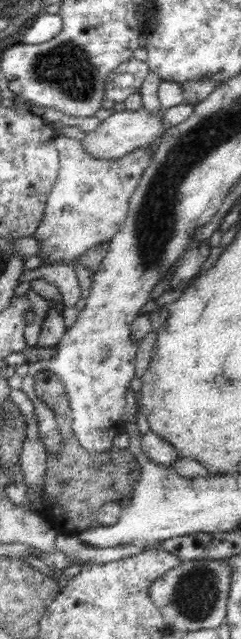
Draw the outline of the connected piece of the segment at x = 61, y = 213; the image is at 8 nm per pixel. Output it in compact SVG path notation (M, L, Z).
M56 135L54 145L58 147L59 174L48 195L42 220L33 234L39 242L36 255L42 258L44 265L77 261L86 250L100 242L108 242L120 230L127 217L130 197L154 158L151 143L120 159L103 160L91 158L79 140Z

